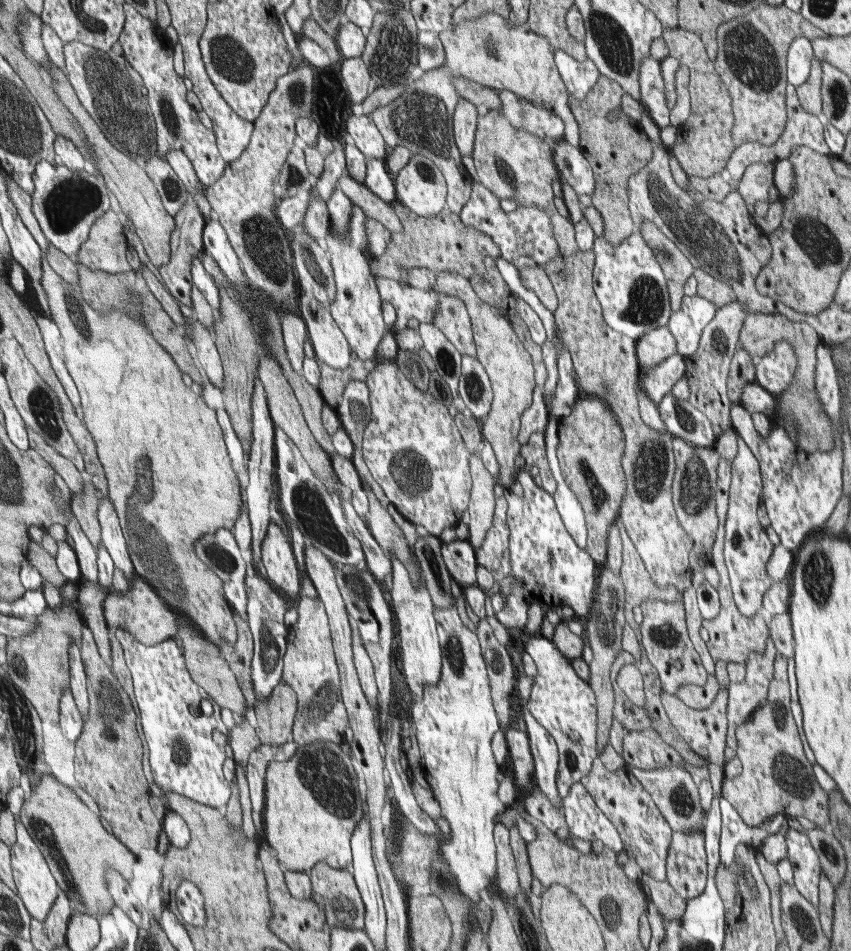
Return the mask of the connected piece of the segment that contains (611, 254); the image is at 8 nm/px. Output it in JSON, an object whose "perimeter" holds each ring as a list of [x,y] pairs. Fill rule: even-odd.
{"perimeter":[[[633,232],[618,246],[612,246],[606,238],[597,237],[592,251],[595,254],[593,282],[595,294],[603,306],[607,326],[627,335],[636,342],[650,330],[665,327],[670,319],[670,292],[668,282],[658,264],[654,252],[644,242],[642,234]]]}

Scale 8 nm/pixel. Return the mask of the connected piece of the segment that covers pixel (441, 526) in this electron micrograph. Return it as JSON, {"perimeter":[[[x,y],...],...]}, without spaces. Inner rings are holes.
{"perimeter":[[[377,357],[374,362],[374,369],[369,372],[364,381],[366,386],[368,386],[372,419],[368,421],[366,429],[364,429],[362,448],[363,462],[366,464],[374,481],[383,488],[384,494],[389,498],[389,502],[396,506],[400,514],[406,517],[411,523],[424,526],[430,535],[438,537],[442,530],[446,530],[446,528],[454,528],[456,522],[462,518],[464,510],[468,508],[468,498],[471,498],[471,489],[474,487],[474,480],[471,479],[471,468],[468,468],[468,456],[470,456],[470,452],[468,452],[468,448],[464,446],[464,442],[462,442],[463,436],[460,436],[461,432],[458,432],[458,428],[456,428],[452,416],[448,414],[449,408],[446,408],[440,400],[436,400],[436,398],[434,398],[429,392],[421,391],[415,384],[412,384],[412,382],[410,382],[410,380],[408,380],[408,378],[406,378],[406,376],[404,376],[399,370],[399,367],[395,362],[389,362],[388,360],[378,362]]]}

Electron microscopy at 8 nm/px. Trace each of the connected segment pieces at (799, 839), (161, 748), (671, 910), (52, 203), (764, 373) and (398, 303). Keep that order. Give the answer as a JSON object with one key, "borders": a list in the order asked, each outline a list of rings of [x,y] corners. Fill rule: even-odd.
{"borders":[[[[791,824],[785,835],[787,858],[793,869],[792,885],[808,902],[819,906],[819,879],[822,870],[819,857],[804,830]]],[[[124,628],[113,629],[113,631],[122,645],[125,662],[131,669],[136,704],[140,706],[140,718],[144,718],[144,738],[148,742],[150,769],[154,773],[156,785],[162,787],[162,791],[178,793],[193,801],[204,803],[205,806],[216,806],[216,810],[224,810],[224,814],[226,814],[228,807],[224,804],[228,802],[228,798],[232,794],[230,782],[222,774],[222,764],[224,764],[224,758],[226,758],[224,756],[226,746],[216,744],[214,738],[212,738],[212,734],[216,730],[227,736],[229,734],[228,728],[220,720],[220,706],[213,702],[208,691],[195,681],[191,671],[186,670],[180,646],[176,644],[176,640],[172,637],[168,637],[154,647],[146,647],[145,644],[134,639],[132,634]],[[204,698],[212,702],[213,713],[210,716],[194,712],[194,706],[198,708],[198,704]]],[[[643,874],[640,882],[648,888],[650,895],[652,895],[651,901],[663,916],[668,919],[682,919],[687,902],[666,880],[656,881]]],[[[59,160],[50,164],[42,161],[36,165],[31,174],[34,180],[32,191],[32,212],[44,232],[44,236],[54,247],[72,258],[78,254],[80,247],[89,237],[89,230],[93,222],[110,211],[110,194],[102,177],[94,175],[91,170],[72,170]]],[[[780,342],[770,354],[756,363],[754,382],[772,395],[779,395],[794,380],[796,364],[793,345]]],[[[389,278],[377,279],[384,301],[390,302],[395,308],[396,321],[390,327],[394,334],[405,330],[410,318],[416,318],[420,323],[435,320],[436,309],[440,309],[440,292],[436,285],[429,290],[422,290]]]]}

